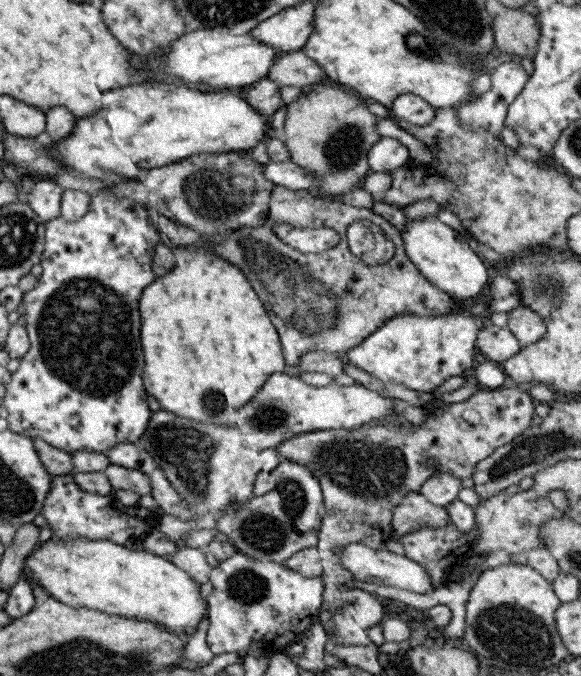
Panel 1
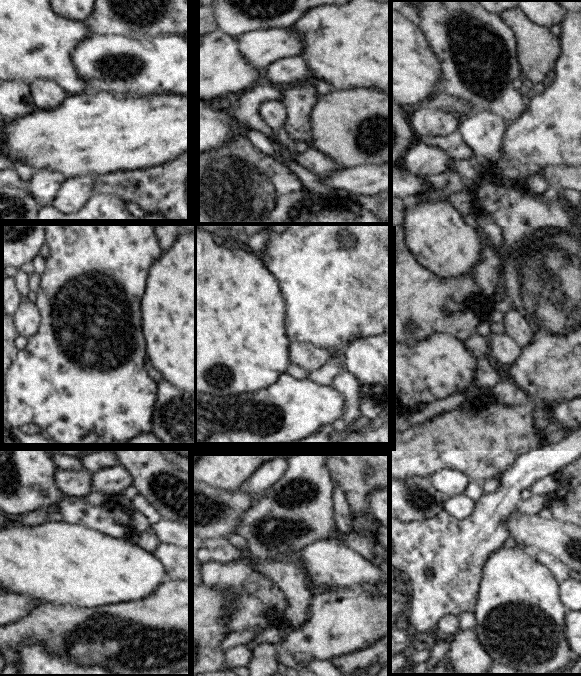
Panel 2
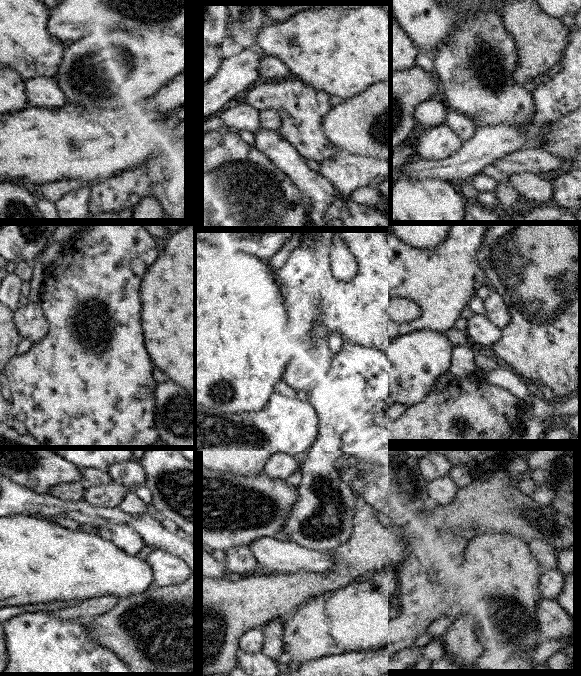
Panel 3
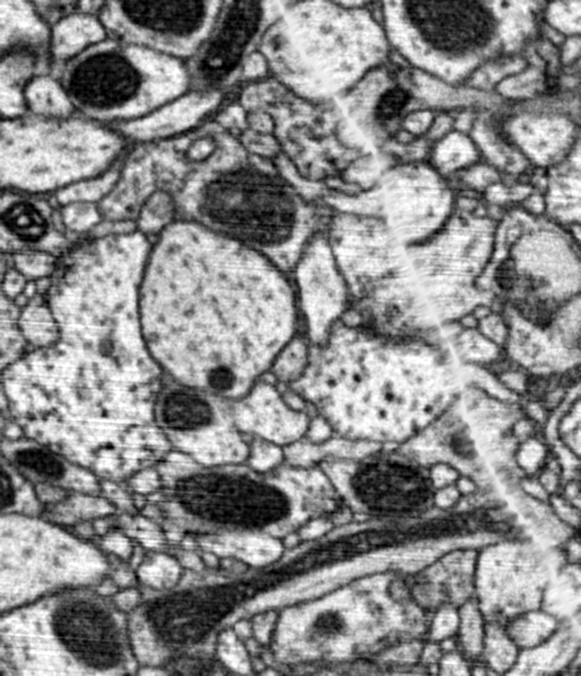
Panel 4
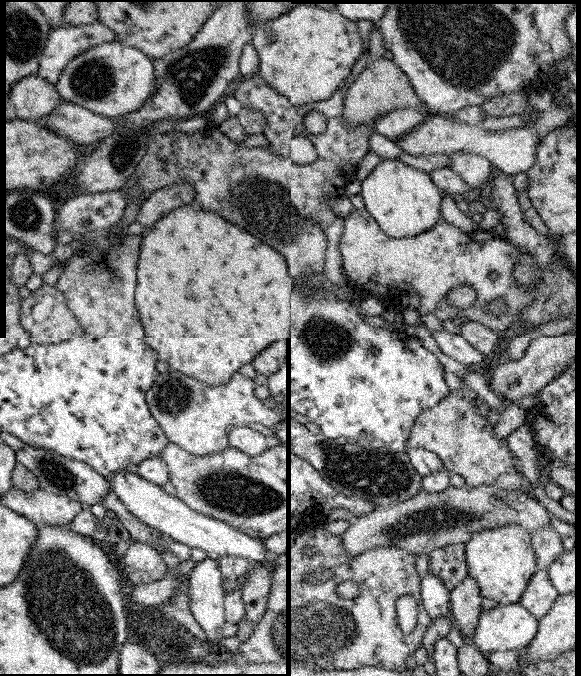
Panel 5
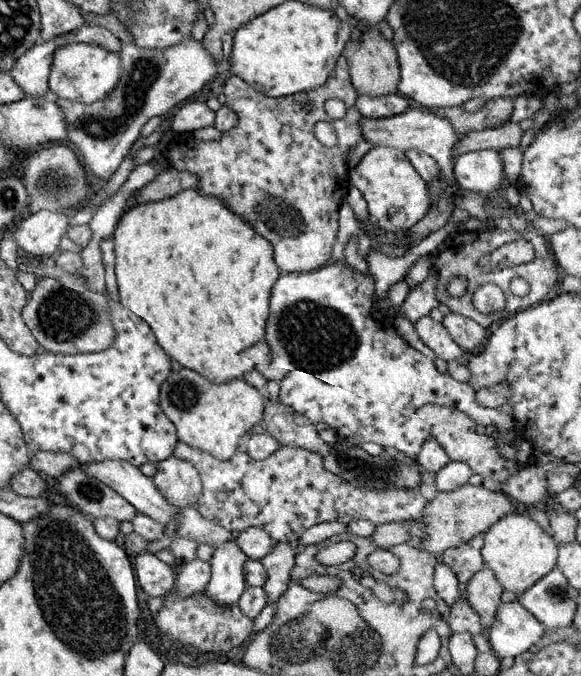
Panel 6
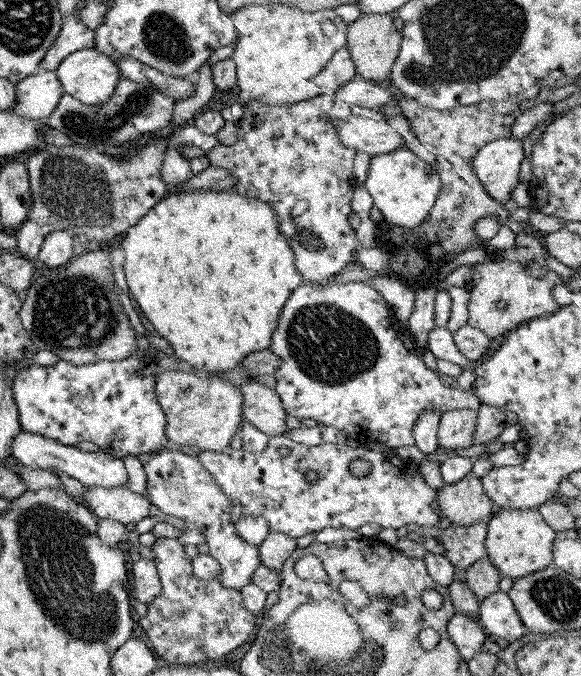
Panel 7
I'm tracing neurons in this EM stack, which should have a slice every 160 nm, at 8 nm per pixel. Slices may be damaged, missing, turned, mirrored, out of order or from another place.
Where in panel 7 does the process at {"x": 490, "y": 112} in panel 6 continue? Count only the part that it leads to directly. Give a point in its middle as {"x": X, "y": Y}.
{"x": 448, "y": 141}

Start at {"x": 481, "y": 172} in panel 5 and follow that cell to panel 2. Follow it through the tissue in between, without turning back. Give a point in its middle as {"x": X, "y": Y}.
{"x": 421, "y": 159}

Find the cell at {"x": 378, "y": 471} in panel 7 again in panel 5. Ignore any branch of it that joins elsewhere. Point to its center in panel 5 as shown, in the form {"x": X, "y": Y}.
{"x": 263, "y": 495}

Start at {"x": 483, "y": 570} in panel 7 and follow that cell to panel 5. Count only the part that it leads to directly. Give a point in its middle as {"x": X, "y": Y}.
{"x": 465, "y": 604}

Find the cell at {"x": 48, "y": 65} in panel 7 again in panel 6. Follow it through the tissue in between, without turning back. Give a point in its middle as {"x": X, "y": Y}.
{"x": 57, "y": 18}

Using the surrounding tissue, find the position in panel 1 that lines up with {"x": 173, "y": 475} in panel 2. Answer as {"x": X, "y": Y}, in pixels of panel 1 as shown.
{"x": 183, "y": 484}

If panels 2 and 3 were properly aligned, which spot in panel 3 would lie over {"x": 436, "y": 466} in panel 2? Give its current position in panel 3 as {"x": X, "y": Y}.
{"x": 420, "y": 456}

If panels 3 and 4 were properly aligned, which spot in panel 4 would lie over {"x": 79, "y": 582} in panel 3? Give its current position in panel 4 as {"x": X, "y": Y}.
{"x": 79, "y": 585}

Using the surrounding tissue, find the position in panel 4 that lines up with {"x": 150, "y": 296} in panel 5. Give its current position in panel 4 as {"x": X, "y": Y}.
{"x": 147, "y": 298}

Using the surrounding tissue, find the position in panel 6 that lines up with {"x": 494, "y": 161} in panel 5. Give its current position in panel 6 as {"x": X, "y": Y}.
{"x": 489, "y": 153}

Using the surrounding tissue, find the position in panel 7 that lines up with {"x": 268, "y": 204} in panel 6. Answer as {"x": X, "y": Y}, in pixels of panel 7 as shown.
{"x": 286, "y": 214}

